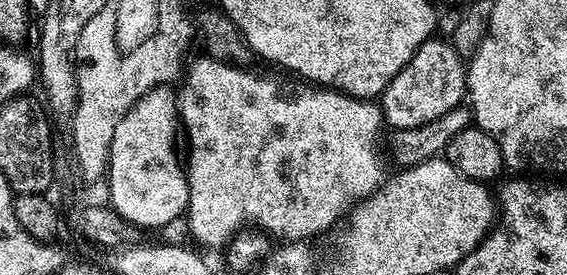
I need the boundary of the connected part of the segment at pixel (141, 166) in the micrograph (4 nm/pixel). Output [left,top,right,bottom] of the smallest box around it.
[111,86,187,230]

